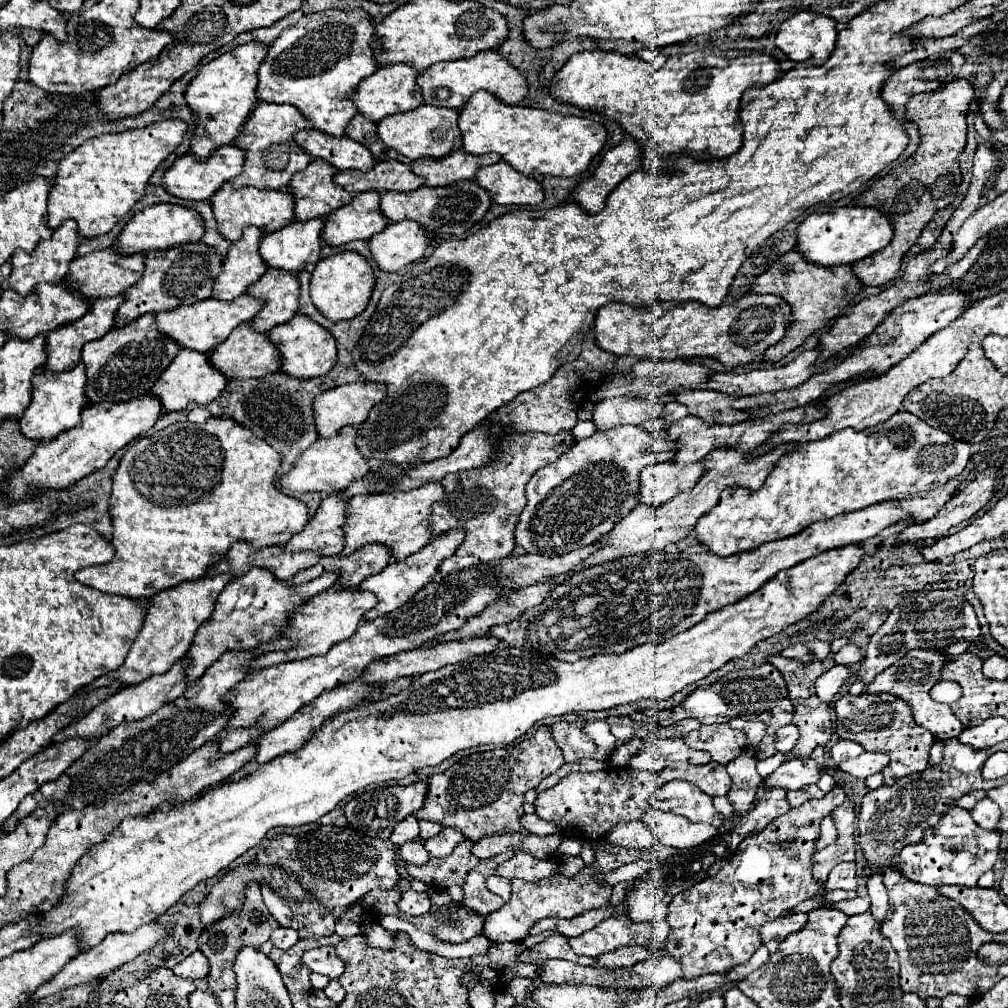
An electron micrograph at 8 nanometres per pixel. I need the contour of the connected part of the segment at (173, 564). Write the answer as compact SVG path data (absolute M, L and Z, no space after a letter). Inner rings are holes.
M209 417L203 425L173 423L137 439L121 457L113 477L109 515L111 523L115 523L111 539L115 557L105 565L79 569L75 579L103 593L151 599L159 591L173 589L183 581L201 579L207 567L223 559L235 541L247 541L257 549L283 545L307 525L311 515L305 503L281 493L273 485L279 465L279 453L233 419Z

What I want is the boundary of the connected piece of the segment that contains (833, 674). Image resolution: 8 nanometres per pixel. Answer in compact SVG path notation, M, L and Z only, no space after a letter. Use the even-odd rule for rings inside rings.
M836 664L829 671L823 673L817 681L815 681L817 695L821 697L822 701L830 702L840 691L840 688L845 683L849 675L849 668Z

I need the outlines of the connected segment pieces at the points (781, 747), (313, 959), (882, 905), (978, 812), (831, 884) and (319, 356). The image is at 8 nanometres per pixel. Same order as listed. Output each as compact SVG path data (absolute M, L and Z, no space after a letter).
M785 725L781 729L777 729L775 733L775 747L777 751L781 753L787 753L793 749L793 745L797 743L797 737L799 737L799 731L795 725Z
M317 947L317 949L305 951L303 963L313 973L321 973L321 975L327 975L331 979L339 977L343 973L343 969L345 969L343 963L341 963L341 959L335 955L333 947Z
M877 869L869 879L867 879L867 893L871 899L871 913L875 919L883 921L887 915L887 891L883 885L883 869Z
M985 797L985 799L981 799L981 801L975 803L975 807L971 809L971 817L973 817L973 821L975 821L979 827L997 831L1001 811L999 811L997 803L993 803L993 799Z
M839 863L831 875L829 881L825 883L827 891L833 889L857 889L857 879L855 879L855 863Z
M295 315L291 321L273 327L269 331L269 339L279 349L283 359L279 371L295 379L311 379L311 377L325 375L337 359L337 345L333 335L305 315Z

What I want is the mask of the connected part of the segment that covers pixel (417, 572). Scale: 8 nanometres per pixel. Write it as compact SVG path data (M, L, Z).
M455 529L455 531L449 531L447 535L441 535L439 539L431 539L421 551L409 555L407 559L403 559L403 561L399 561L399 563L397 563L397 561L395 561L395 563L389 563L381 573L371 575L369 579L365 579L365 581L359 585L359 589L371 591L371 593L377 597L377 601L379 601L377 607L365 615L365 621L371 621L371 619L375 619L375 617L379 617L379 615L385 615L385 613L389 613L389 611L395 611L397 607L401 607L403 603L407 603L421 587L425 587L425 585L433 579L433 575L437 573L439 563L441 563L443 559L451 557L451 555L455 553L457 545L461 545L461 541L463 541L463 533L461 533L461 531L457 531L457 529Z

